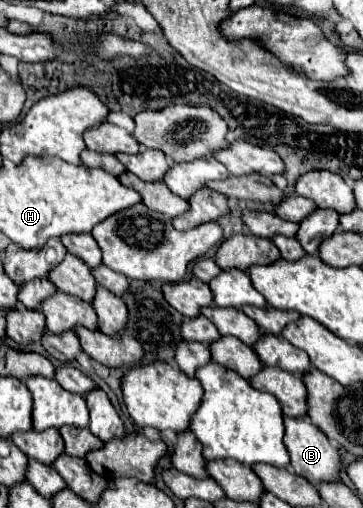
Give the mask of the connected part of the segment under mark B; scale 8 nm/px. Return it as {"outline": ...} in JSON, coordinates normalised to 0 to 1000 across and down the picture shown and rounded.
{"outline":[[[780,823],[785,831],[785,882],[796,890],[802,902],[802,921],[813,933],[846,941],[857,953],[879,953],[884,945],[928,945],[928,929],[934,929],[934,890],[928,882],[906,870],[906,862],[895,862],[895,854],[862,839],[862,831],[851,831],[851,823]]]}

